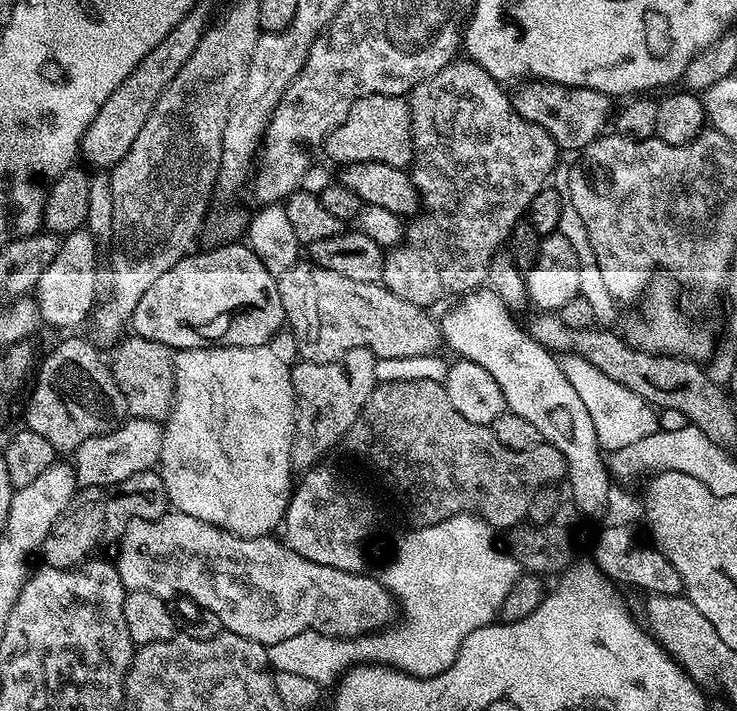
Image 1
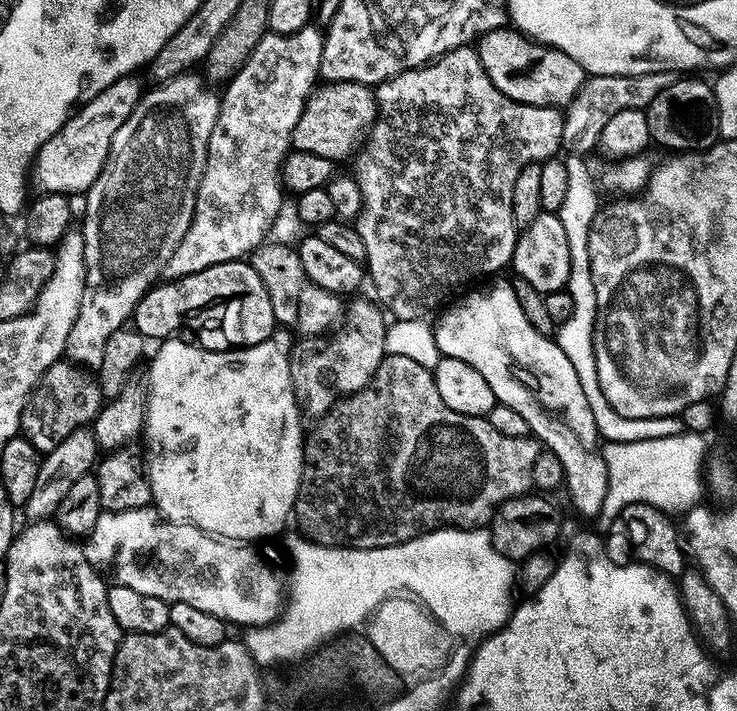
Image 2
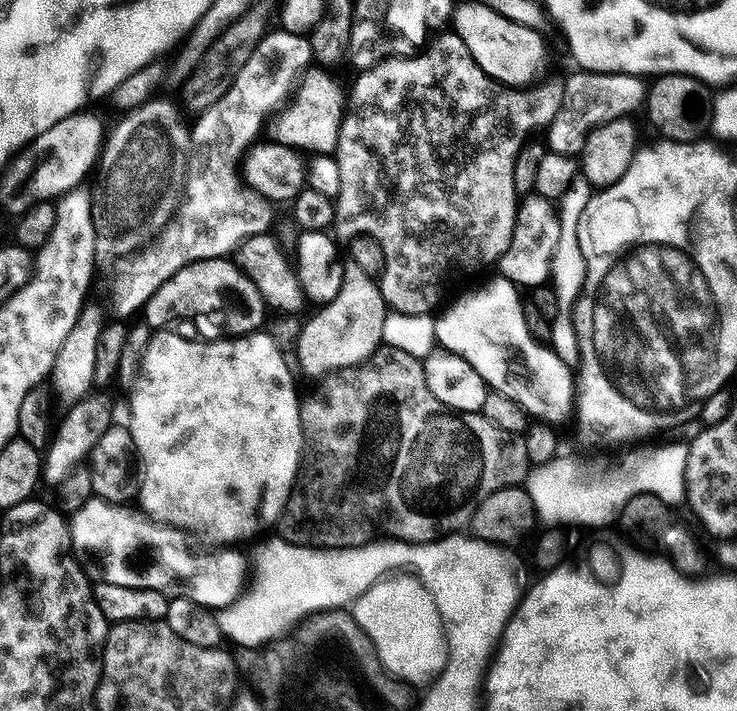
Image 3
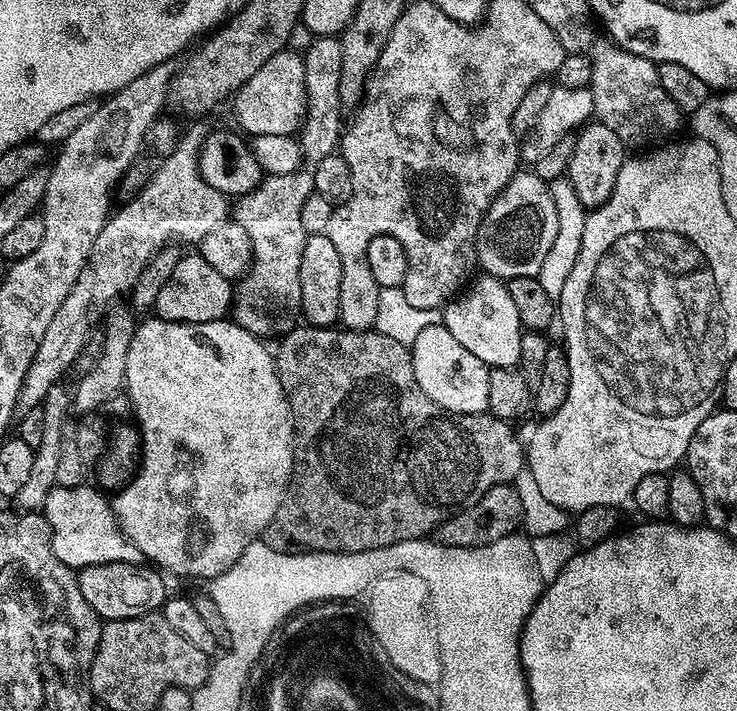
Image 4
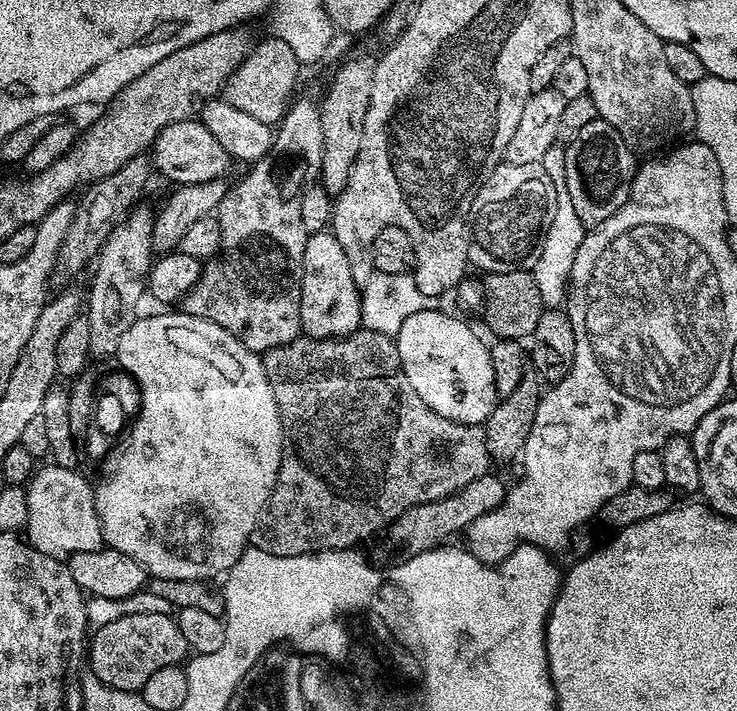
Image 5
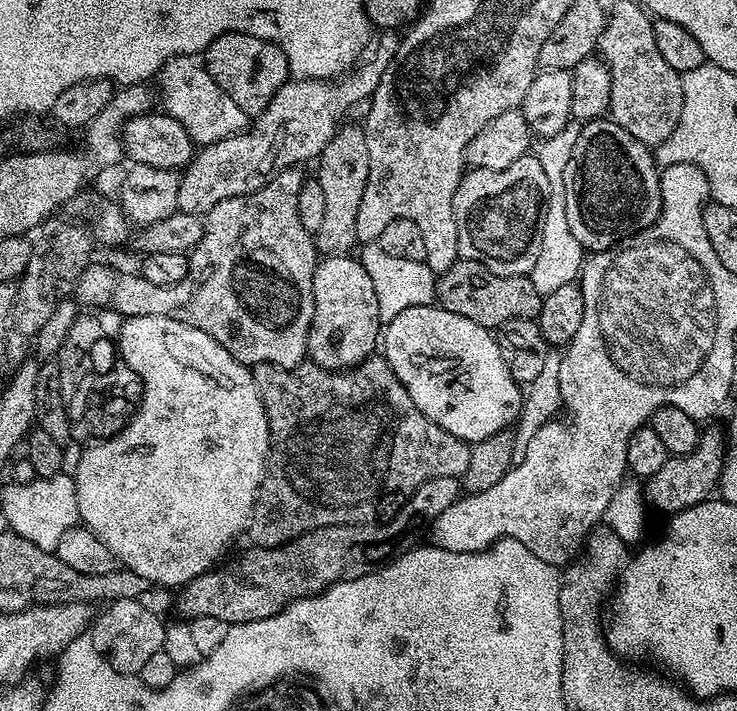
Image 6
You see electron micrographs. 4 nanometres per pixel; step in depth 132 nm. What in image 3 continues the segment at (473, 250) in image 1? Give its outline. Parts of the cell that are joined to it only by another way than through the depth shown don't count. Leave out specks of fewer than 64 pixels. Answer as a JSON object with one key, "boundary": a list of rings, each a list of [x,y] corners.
{"boundary":[[[444,30],[437,36],[440,37],[436,41],[433,39],[419,54],[389,56],[387,60],[379,60],[377,64],[363,69],[357,75],[360,77],[353,82],[352,92],[350,88],[346,96],[344,117],[340,119],[338,142],[334,153],[340,175],[340,193],[334,197],[335,235],[341,241],[344,239],[344,242],[350,242],[356,236],[372,236],[378,241],[384,255],[384,271],[378,277],[384,303],[391,311],[402,314],[422,314],[423,316],[435,313],[441,307],[440,299],[443,298],[444,291],[455,280],[460,280],[463,276],[472,276],[475,272],[490,267],[491,264],[493,267],[507,250],[518,207],[518,193],[514,186],[514,158],[525,140],[535,133],[532,131],[535,128],[547,129],[548,124],[564,104],[563,79],[548,80],[545,84],[536,82],[531,86],[498,86],[496,80],[484,73],[482,66],[478,66],[478,62],[474,62],[470,50],[466,50],[462,38],[458,38],[455,32]]]}

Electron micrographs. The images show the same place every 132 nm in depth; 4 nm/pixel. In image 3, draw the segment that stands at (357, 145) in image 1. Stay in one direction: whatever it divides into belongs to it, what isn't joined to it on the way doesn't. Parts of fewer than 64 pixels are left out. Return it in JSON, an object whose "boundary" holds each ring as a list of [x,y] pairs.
{"boundary":[[[319,66],[304,69],[290,99],[271,117],[271,139],[275,143],[303,150],[305,153],[308,151],[308,154],[335,153],[340,119],[344,117],[346,107],[346,92],[328,76],[331,75]]]}

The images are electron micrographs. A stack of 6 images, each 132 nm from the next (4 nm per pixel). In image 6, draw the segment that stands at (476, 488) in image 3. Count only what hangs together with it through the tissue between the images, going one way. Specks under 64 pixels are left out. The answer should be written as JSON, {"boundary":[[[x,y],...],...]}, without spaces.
{"boundary":[[[373,354],[342,372],[330,372],[311,362],[292,368],[254,364],[250,371],[264,404],[270,441],[266,475],[246,525],[246,536],[255,547],[277,548],[312,528],[331,524],[371,524],[387,504],[399,505],[422,482],[447,476],[460,478],[470,466],[469,441],[454,438],[454,434],[430,422],[414,406],[414,398],[398,382],[398,374],[390,370],[383,355]]]}

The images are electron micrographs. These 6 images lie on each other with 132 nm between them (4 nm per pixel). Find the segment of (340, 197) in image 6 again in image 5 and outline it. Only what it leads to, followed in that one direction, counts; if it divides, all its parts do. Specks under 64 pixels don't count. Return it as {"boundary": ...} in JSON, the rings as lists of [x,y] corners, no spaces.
{"boundary":[[[356,56],[348,60],[332,78],[324,100],[319,101],[322,122],[322,166],[319,183],[329,196],[335,198],[348,186],[348,179],[356,161],[358,150],[362,150],[362,130],[366,122],[366,110],[370,106],[370,90],[374,86],[376,60],[368,56]]]}

